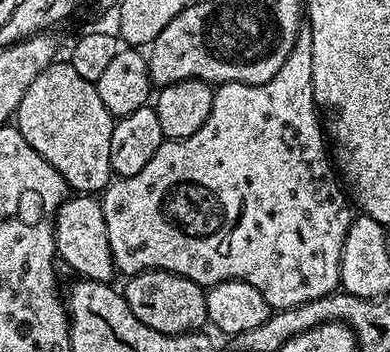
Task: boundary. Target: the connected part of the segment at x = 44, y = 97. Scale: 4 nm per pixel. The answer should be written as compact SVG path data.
M56 62L41 70L29 82L29 90L25 90L17 113L17 127L25 142L59 171L68 189L79 194L102 193L111 183L109 146L116 123L116 117L105 110L105 102L101 102L94 83L81 78L69 62Z

